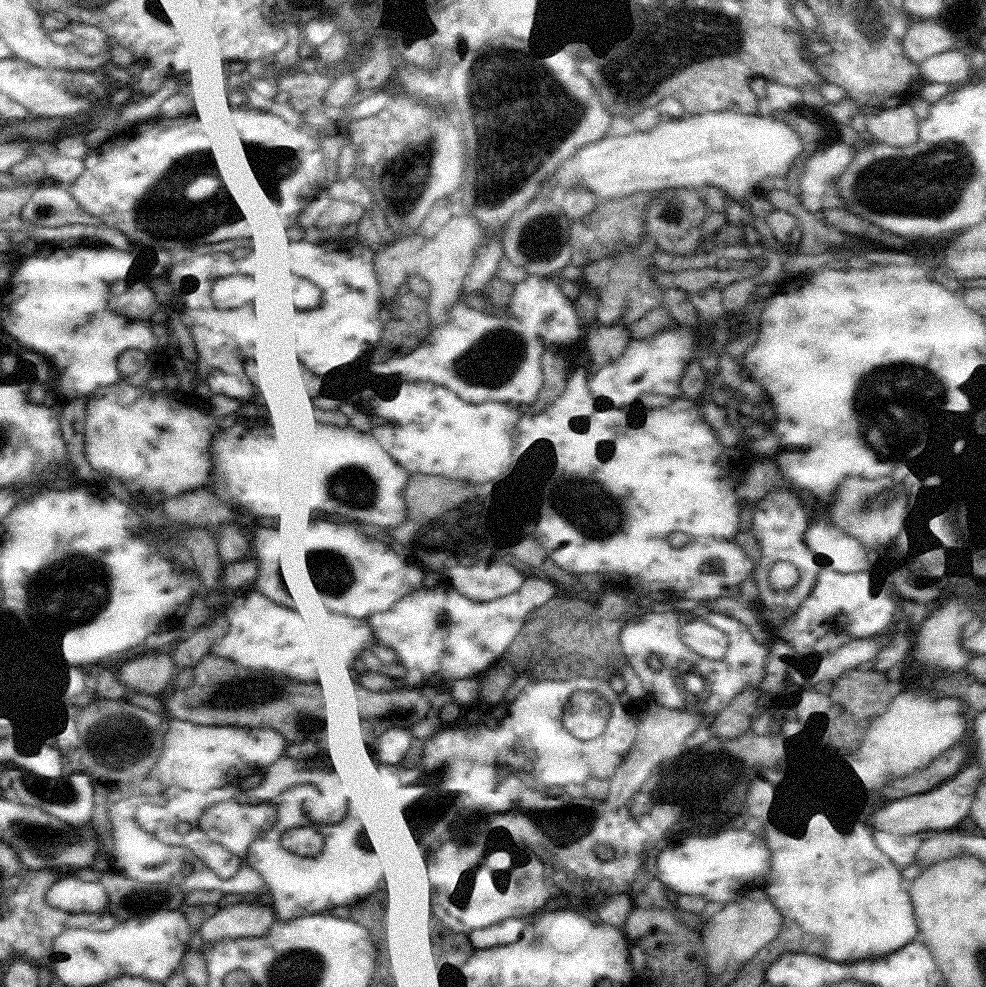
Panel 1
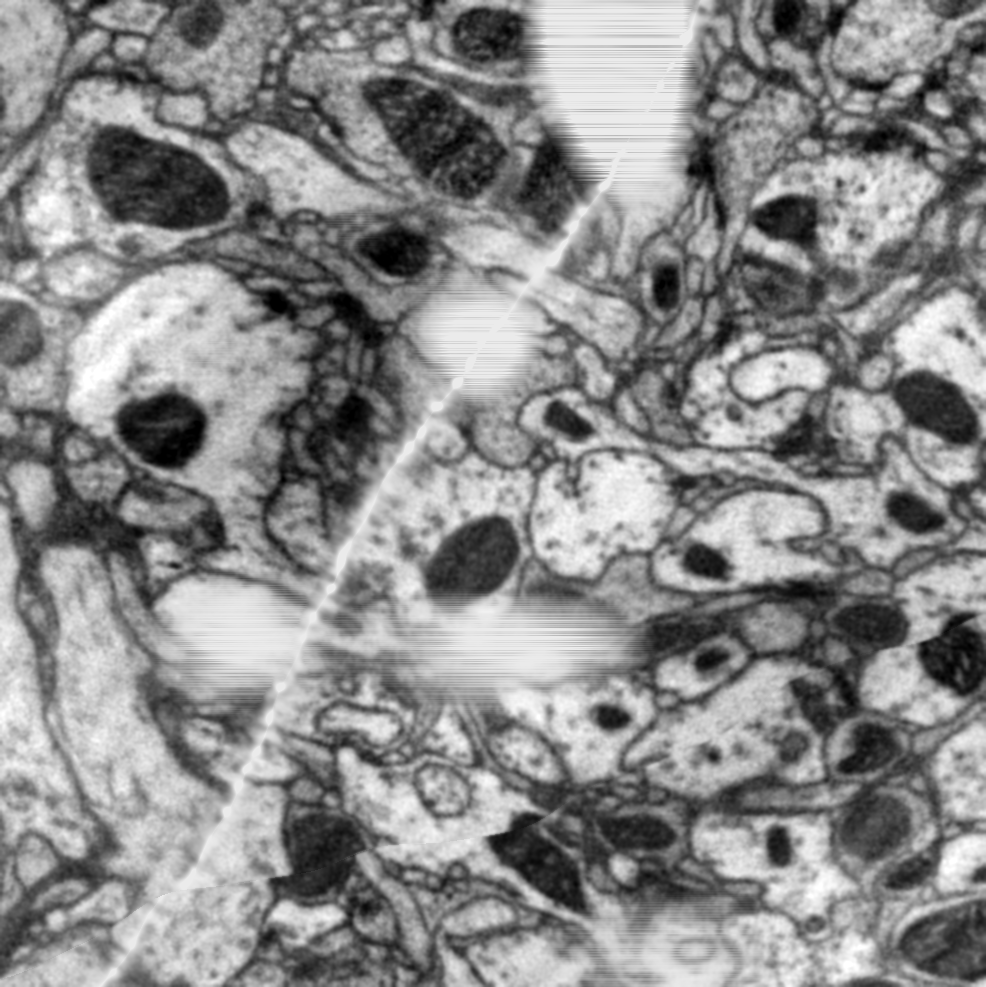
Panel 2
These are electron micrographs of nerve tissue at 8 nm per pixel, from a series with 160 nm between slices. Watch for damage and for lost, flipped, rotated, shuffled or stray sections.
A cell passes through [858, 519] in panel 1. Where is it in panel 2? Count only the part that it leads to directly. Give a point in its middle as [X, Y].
[152, 507]

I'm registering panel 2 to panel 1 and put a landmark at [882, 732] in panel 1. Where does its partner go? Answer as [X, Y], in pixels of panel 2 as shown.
[155, 747]

